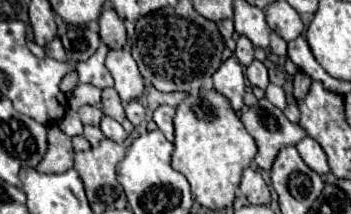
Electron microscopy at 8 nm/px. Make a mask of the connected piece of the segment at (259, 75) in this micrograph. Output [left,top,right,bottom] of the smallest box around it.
[246,61,268,89]

